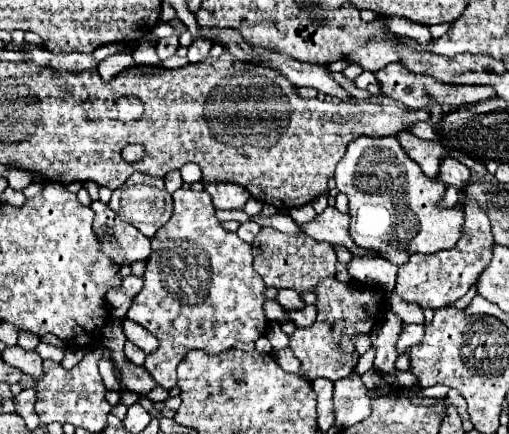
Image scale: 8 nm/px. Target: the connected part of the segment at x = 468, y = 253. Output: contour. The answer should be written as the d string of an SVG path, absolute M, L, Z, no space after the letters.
M471 202L465 206L465 226L461 232L461 240L451 250L441 250L437 254L413 254L403 266L399 266L399 282L395 286L395 294L399 294L405 302L417 304L425 308L445 308L457 302L467 294L467 290L477 282L483 268L489 264L489 256L493 256L493 234L489 226L489 218Z

